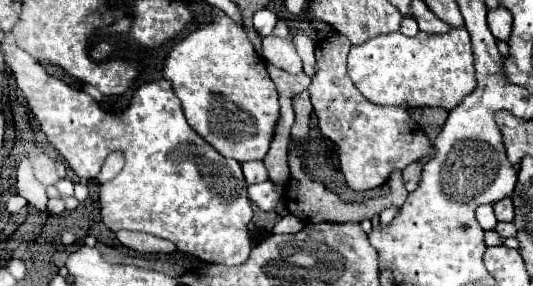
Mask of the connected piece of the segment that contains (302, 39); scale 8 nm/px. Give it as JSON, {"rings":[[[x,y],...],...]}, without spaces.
{"rings":[[[296,33],[296,35],[292,37],[292,43],[294,43],[298,55],[300,55],[302,61],[304,61],[304,71],[306,71],[306,75],[314,75],[314,73],[316,73],[316,69],[314,69],[314,67],[316,67],[316,59],[314,59],[314,43],[312,43],[312,39],[306,37],[304,33]]]}

